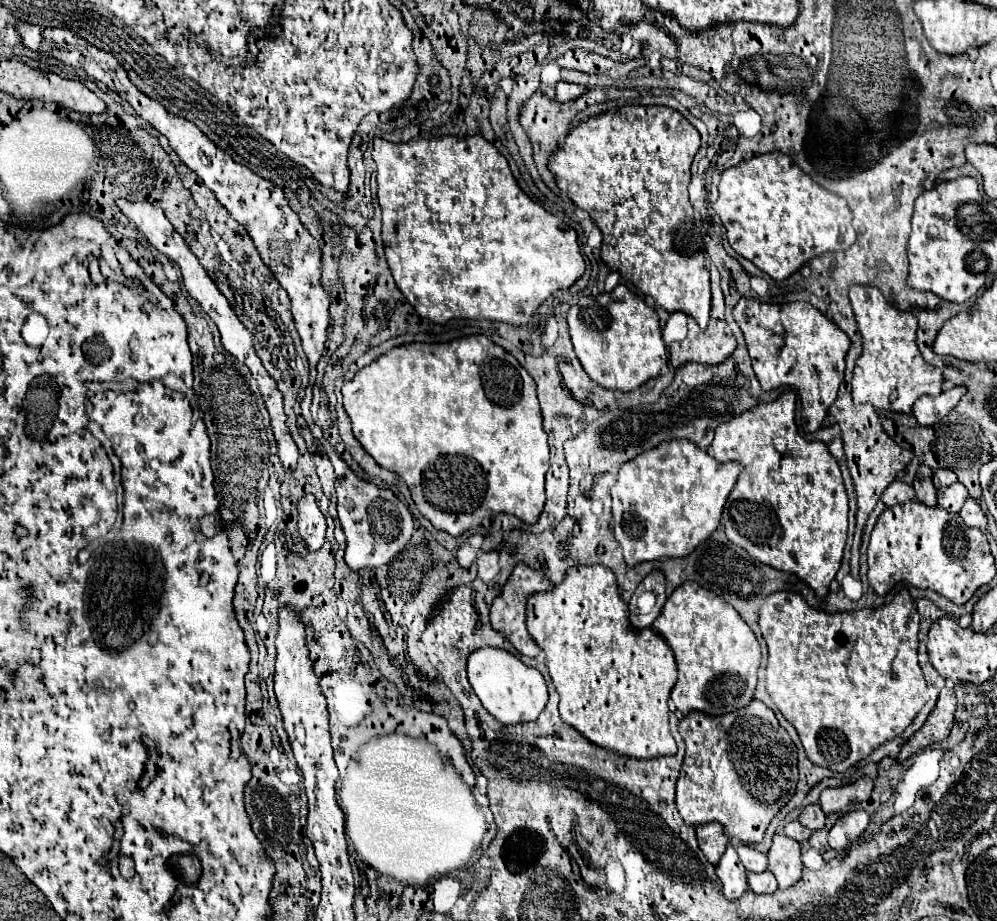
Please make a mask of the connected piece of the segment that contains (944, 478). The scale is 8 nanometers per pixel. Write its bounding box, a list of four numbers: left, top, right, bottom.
[933,470,957,488]

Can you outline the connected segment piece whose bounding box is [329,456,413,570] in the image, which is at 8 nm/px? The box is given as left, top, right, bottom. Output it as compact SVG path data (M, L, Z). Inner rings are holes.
M329 456L335 466L337 476L337 512L343 526L343 532L347 536L347 550L345 550L345 562L351 570L361 568L377 568L387 564L397 552L401 552L411 534L413 534L413 516L407 510L403 502L397 500L397 496L391 490L379 488L371 482L361 480L355 476L355 472L337 456Z

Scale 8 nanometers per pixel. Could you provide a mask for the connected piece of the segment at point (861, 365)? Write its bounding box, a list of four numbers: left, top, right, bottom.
[849,286,943,414]

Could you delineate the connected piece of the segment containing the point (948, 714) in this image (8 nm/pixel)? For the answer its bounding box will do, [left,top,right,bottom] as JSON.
[897,688,957,762]

